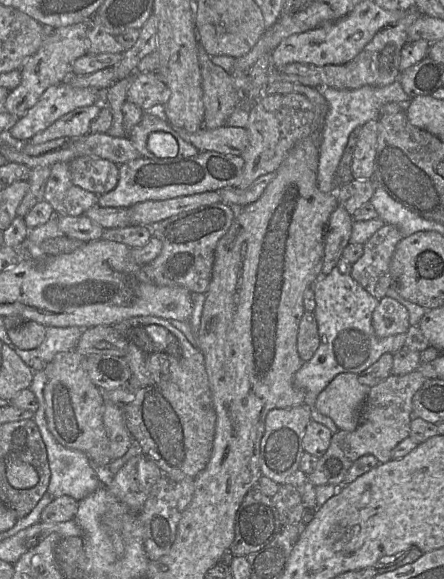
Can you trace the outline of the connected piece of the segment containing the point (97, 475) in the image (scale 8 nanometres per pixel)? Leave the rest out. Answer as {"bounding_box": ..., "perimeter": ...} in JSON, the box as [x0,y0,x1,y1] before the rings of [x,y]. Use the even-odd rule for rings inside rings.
{"bounding_box":[30,370,142,501],"perimeter":[[[44,370],[34,371],[34,377],[30,389],[35,394],[39,407],[34,413],[34,417],[32,419],[38,426],[47,449],[48,462],[51,472],[47,493],[52,495],[54,499],[66,495],[80,501],[90,493],[97,490],[100,486],[108,486],[119,469],[130,458],[142,453],[142,451],[140,446],[134,442],[123,457],[112,460],[111,463],[105,467],[96,467],[91,463],[90,459],[84,452],[76,449],[70,449],[60,444],[49,431],[46,422],[44,399],[44,387],[46,382],[47,376]]]}

